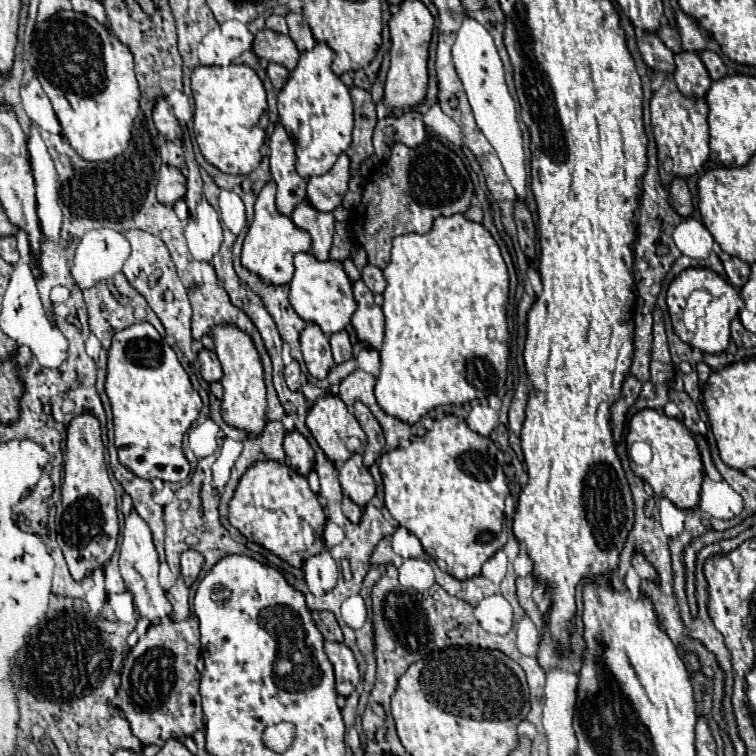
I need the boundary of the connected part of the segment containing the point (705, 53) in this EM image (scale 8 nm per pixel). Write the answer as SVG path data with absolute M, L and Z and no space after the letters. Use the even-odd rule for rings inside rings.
M702 50L702 52L698 52L698 54L700 54L700 58L702 58L702 62L704 62L704 66L706 66L706 70L708 70L708 74L710 74L712 80L718 80L720 76L726 74L726 66L724 66L722 58L720 58L716 52L712 52L712 50Z

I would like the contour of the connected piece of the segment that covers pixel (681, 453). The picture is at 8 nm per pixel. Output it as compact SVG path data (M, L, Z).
M644 408L638 410L628 424L628 434L626 434L626 444L642 440L652 446L652 462L648 466L636 466L630 464L634 474L640 476L644 482L652 486L652 490L658 496L668 498L672 504L678 508L696 508L700 500L700 484L702 484L702 458L694 440L694 434L676 418L668 418L660 410Z

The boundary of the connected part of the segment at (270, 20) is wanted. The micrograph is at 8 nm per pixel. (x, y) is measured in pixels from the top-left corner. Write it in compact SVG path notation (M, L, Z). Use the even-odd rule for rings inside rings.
M270 14L266 18L266 26L274 32L280 32L280 34L288 34L288 26L286 26L286 20L284 16L276 16L276 14Z

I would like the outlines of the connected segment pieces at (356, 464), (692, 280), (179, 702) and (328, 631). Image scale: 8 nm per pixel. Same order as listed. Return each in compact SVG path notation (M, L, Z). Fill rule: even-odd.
M354 454L340 466L340 484L344 494L348 494L360 508L374 498L376 486L368 468L362 464L362 456Z
M686 268L686 270L682 270L670 282L666 303L670 318L672 318L672 326L674 326L676 334L680 336L680 340L684 340L686 344L690 344L702 352L710 352L710 354L720 354L728 348L730 320L734 320L738 316L738 312L744 308L744 302L742 302L738 290L710 268ZM694 292L706 292L708 302L704 302L706 298L700 298L700 296L698 299L691 299ZM699 300L702 300L702 304L704 304L700 310Z
M186 618L182 622L166 620L164 624L152 624L138 644L130 650L122 668L120 710L130 722L132 734L140 738L144 746L162 746L170 738L192 736L202 726L202 704L198 694L200 674L196 662L200 658L200 632L198 620Z
M324 610L324 612L314 612L314 622L318 626L318 630L322 632L322 636L326 640L332 640L332 642L342 642L342 630L334 618L332 612Z

